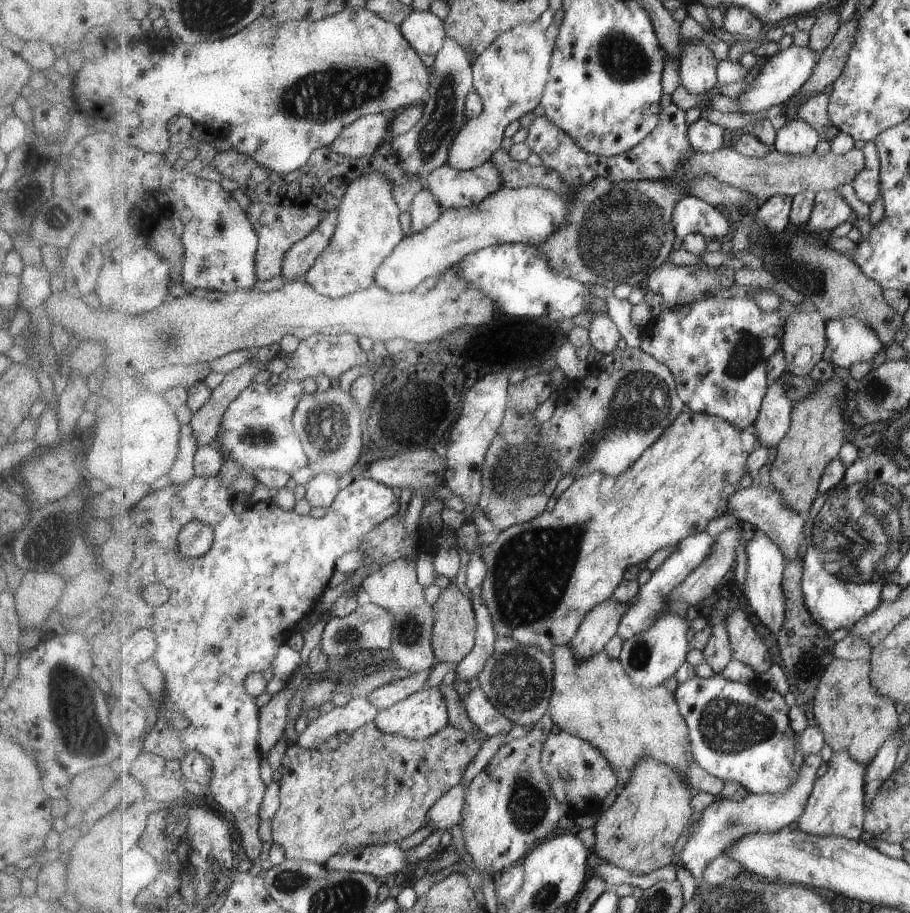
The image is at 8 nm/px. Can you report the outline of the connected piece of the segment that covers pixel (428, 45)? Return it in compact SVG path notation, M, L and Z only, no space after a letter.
M413 10L400 28L414 49L427 56L436 57L448 39L445 20L429 11Z

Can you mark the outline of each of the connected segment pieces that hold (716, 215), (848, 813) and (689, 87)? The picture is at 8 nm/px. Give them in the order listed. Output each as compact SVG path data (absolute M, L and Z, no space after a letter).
M683 195L672 217L676 236L685 239L692 233L703 234L708 240L719 240L731 232L732 218L722 208L708 204L694 195Z
M847 750L833 753L827 773L816 781L798 828L811 835L846 837L860 841L866 820L866 777L869 766L855 761Z
M704 43L684 44L680 62L681 83L688 93L705 99L713 88L717 88L720 62Z

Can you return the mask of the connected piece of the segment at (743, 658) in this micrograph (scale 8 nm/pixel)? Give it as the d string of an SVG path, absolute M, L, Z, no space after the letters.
M743 608L731 612L727 618L727 629L735 661L751 666L758 675L763 674L773 666L773 656L759 636L757 628L751 624L747 612Z

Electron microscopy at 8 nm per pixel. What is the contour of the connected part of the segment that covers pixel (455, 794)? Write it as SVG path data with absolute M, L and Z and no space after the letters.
M465 784L455 786L434 808L431 808L428 824L432 826L433 832L439 829L449 831L453 825L462 822L468 788L469 785Z

